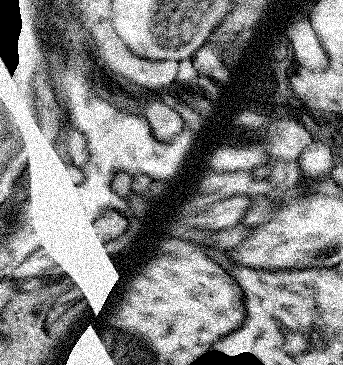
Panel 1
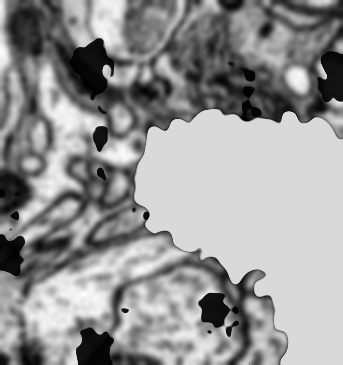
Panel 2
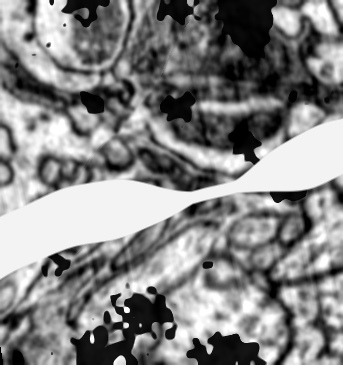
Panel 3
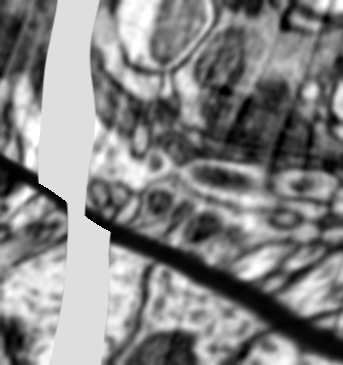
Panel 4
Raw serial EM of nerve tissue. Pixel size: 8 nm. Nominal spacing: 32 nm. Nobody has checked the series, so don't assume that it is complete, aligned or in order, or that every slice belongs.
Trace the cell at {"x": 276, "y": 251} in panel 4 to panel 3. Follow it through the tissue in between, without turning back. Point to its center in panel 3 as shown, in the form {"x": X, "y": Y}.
{"x": 251, "y": 233}

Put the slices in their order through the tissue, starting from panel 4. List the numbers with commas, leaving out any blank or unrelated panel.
4, 2, 1, 3

